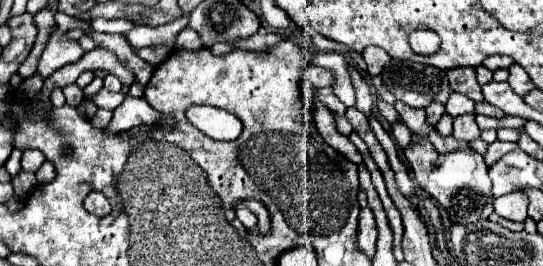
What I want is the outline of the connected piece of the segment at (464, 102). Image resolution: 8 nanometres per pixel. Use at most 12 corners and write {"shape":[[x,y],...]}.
{"shape":[[461,93],[447,97],[445,109],[451,115],[473,113],[475,101]]}

